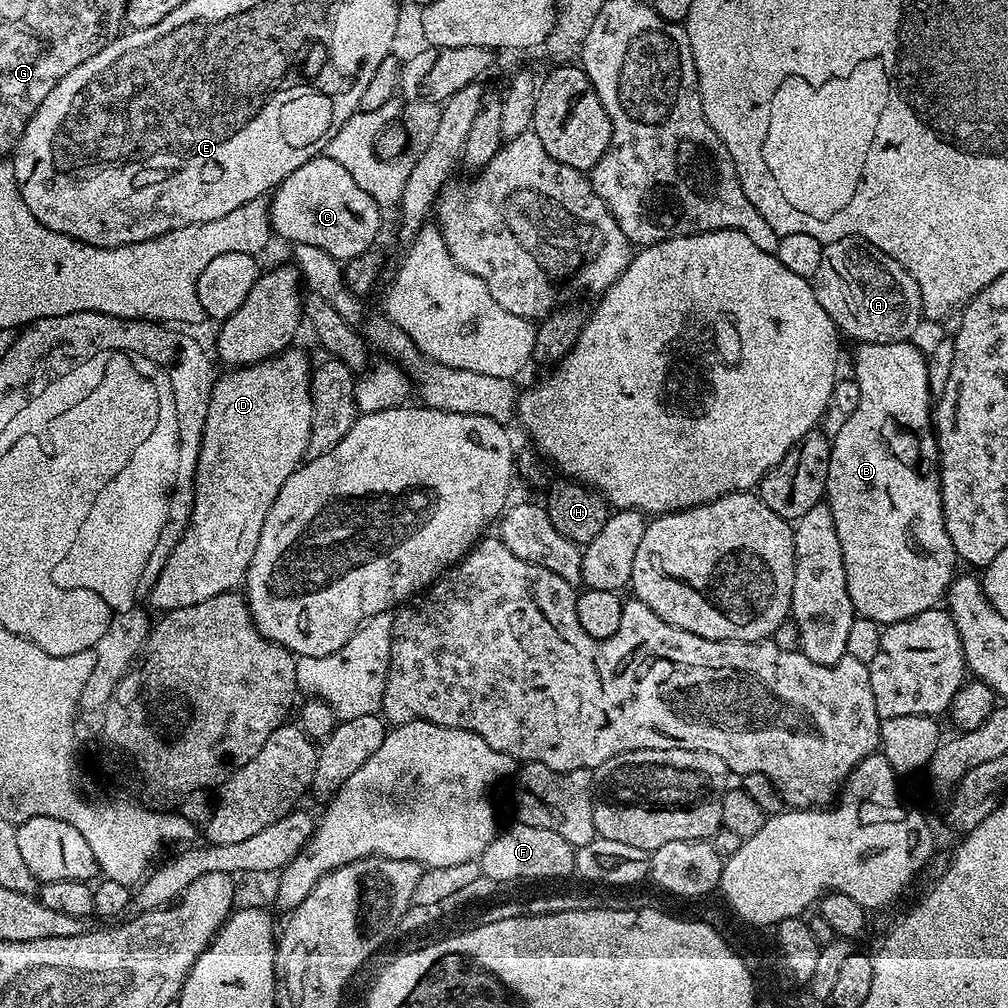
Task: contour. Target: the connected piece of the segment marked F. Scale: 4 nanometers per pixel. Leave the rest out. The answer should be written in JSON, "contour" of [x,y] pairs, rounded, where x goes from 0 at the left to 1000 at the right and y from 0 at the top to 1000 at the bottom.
{"contour":[[[515,815],[509,821],[493,824],[492,830],[482,839],[475,851],[476,864],[488,873],[548,873],[551,869],[567,869],[571,864],[571,842],[550,827],[550,823],[538,823],[534,819],[522,819]]]}

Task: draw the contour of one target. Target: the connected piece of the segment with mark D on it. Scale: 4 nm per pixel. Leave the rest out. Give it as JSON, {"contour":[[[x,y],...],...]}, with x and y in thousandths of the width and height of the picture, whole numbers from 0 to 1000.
{"contour":[[[294,343],[287,344],[276,353],[269,353],[255,361],[247,361],[243,365],[231,364],[223,371],[215,372],[208,391],[208,407],[204,407],[204,427],[197,430],[198,449],[194,455],[194,473],[188,478],[190,484],[190,509],[183,529],[179,531],[178,538],[173,542],[171,549],[165,554],[161,565],[150,576],[151,584],[147,587],[147,595],[156,603],[156,608],[162,609],[169,605],[177,605],[181,601],[192,601],[196,597],[204,597],[204,593],[212,593],[221,587],[228,587],[239,582],[241,573],[246,567],[248,554],[252,554],[252,546],[256,546],[256,530],[260,530],[260,518],[264,518],[264,510],[268,510],[268,502],[272,502],[272,494],[276,494],[276,486],[292,470],[303,455],[310,430],[310,366],[306,361],[306,353],[297,349]]]}

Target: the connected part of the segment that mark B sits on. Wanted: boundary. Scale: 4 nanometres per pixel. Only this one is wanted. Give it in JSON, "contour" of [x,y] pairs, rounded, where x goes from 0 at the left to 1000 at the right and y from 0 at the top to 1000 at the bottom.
{"contour":[[[892,337],[882,341],[855,341],[849,344],[849,369],[847,376],[851,379],[853,394],[851,407],[832,419],[833,426],[824,434],[825,449],[823,450],[823,470],[819,474],[819,499],[825,507],[827,526],[831,530],[831,538],[835,542],[835,558],[839,562],[839,585],[843,585],[843,597],[847,601],[850,612],[865,615],[872,621],[880,621],[887,617],[907,613],[907,609],[915,609],[919,605],[930,602],[938,594],[938,588],[946,572],[949,570],[950,553],[946,546],[946,538],[942,538],[942,530],[937,517],[937,503],[933,489],[933,444],[929,440],[927,428],[927,394],[921,383],[921,359],[918,350],[912,349],[901,337]]]}

